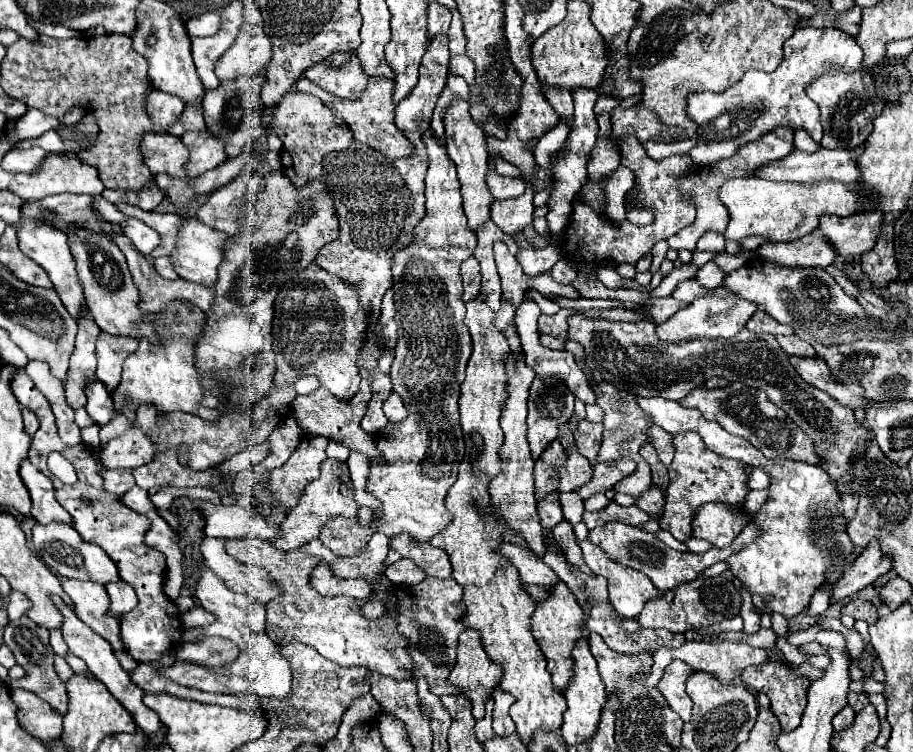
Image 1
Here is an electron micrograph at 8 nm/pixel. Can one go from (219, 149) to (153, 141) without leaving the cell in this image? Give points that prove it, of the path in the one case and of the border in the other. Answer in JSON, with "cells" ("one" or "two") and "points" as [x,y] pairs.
{"cells":"two","points":[[180,137],[181,142],[183,142],[183,144],[187,147],[188,150],[188,162],[185,164],[184,169],[185,172],[188,174],[189,178]]}

